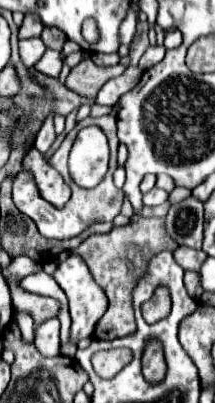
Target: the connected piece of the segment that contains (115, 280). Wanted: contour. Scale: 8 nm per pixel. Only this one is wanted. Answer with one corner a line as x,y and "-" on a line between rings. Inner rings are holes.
135,215
129,225
113,227
111,233
91,235
77,249
71,251
85,257
85,263
89,265
94,280
109,297
109,309
95,325
95,331
93,331
95,339
115,339
115,337
133,333
135,317
133,317
131,297
133,297
133,289
137,281
145,275
149,259
153,259
157,253
165,249
175,251
177,247
179,245
165,233
163,219
147,219
147,217
-
93,255
101,255
101,262

